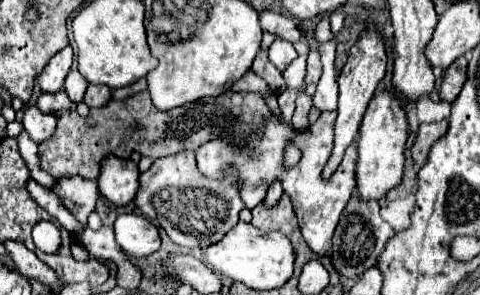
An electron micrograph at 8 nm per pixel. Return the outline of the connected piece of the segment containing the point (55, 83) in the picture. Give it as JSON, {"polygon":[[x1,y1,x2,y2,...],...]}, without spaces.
{"polygon":[[64,47,62,51,58,51,48,65,44,67,44,71,38,75,38,85,44,93,56,93,62,89,64,79,68,75,72,67,72,47]]}

